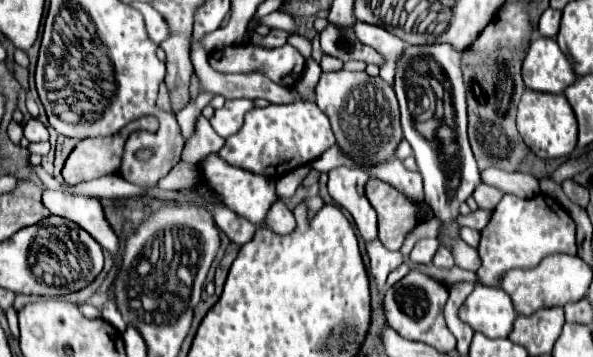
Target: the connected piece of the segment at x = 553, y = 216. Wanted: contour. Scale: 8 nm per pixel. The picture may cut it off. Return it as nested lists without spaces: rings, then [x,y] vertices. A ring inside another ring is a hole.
[[[538,194],[534,198],[522,200],[518,196],[502,196],[488,226],[480,232],[478,254],[482,266],[476,276],[484,286],[500,286],[502,276],[512,268],[534,268],[542,258],[550,254],[572,254],[576,256],[576,222],[570,214],[556,204],[548,194]]]

